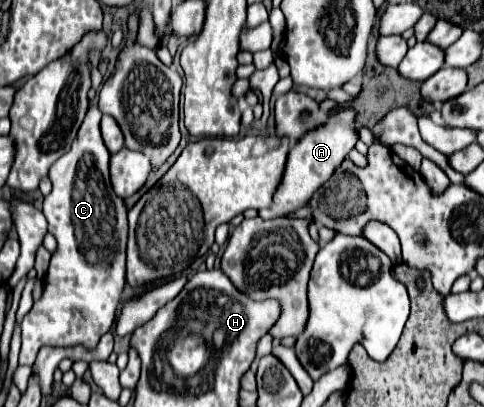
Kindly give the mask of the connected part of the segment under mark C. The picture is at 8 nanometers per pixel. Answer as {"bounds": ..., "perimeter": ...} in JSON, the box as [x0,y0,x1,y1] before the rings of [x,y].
{"bounds":[20,105,128,365],"perimeter":[[[96,105],[88,109],[88,115],[78,131],[78,137],[70,153],[62,155],[50,169],[52,191],[44,197],[44,215],[48,219],[48,231],[56,237],[58,249],[50,259],[50,269],[46,273],[46,285],[42,297],[34,303],[22,321],[22,349],[20,365],[32,365],[36,351],[42,345],[50,347],[76,347],[96,349],[100,337],[110,331],[116,323],[118,311],[122,307],[122,291],[126,287],[126,239],[128,239],[128,219],[126,203],[120,199],[110,183],[110,153],[100,135],[100,117]]]}

